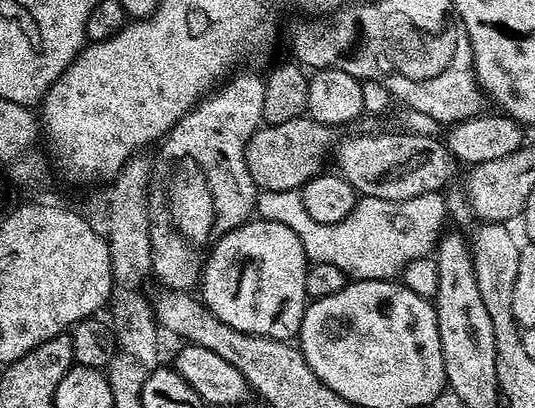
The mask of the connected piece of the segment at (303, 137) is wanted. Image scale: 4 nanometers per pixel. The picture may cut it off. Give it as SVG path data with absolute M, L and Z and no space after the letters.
M309 115L292 118L292 122L266 124L255 130L246 147L248 174L252 174L255 189L263 192L292 192L322 175L327 167L326 158L328 162L332 152L330 132L327 125L311 120Z

